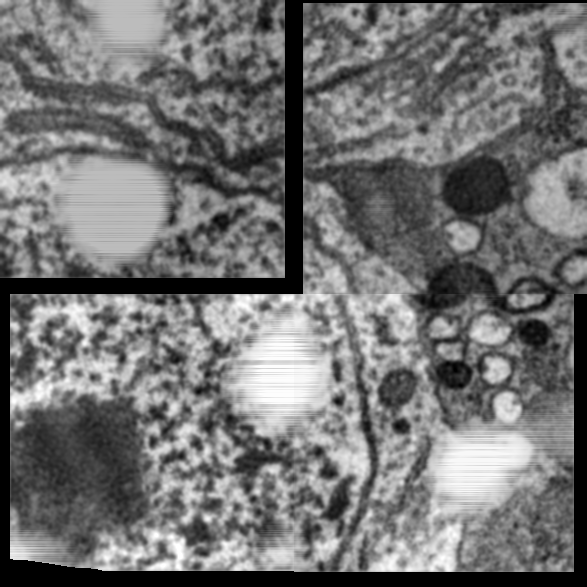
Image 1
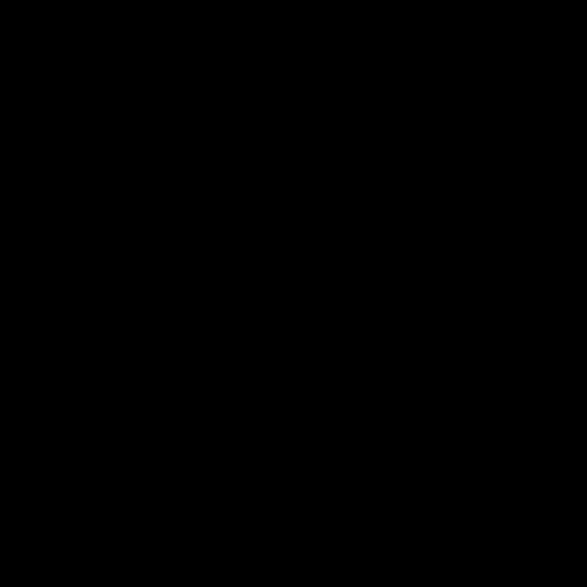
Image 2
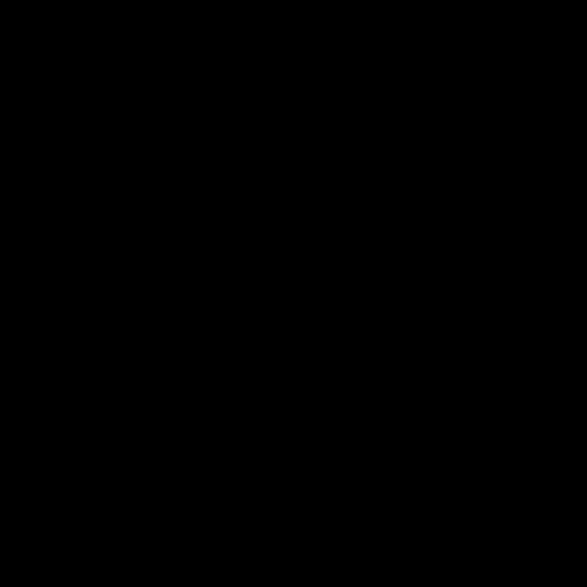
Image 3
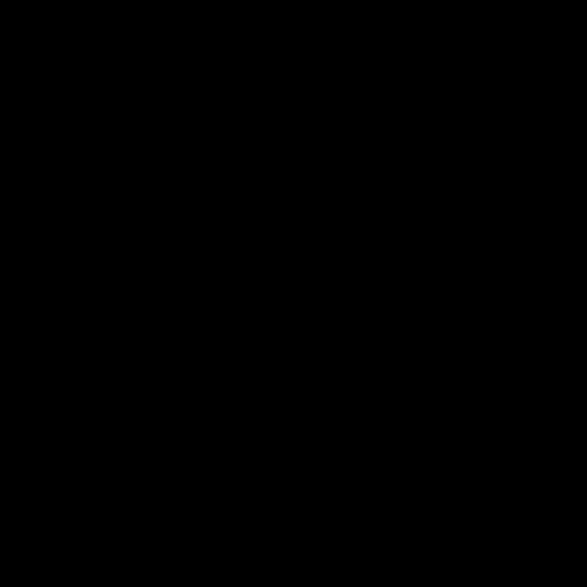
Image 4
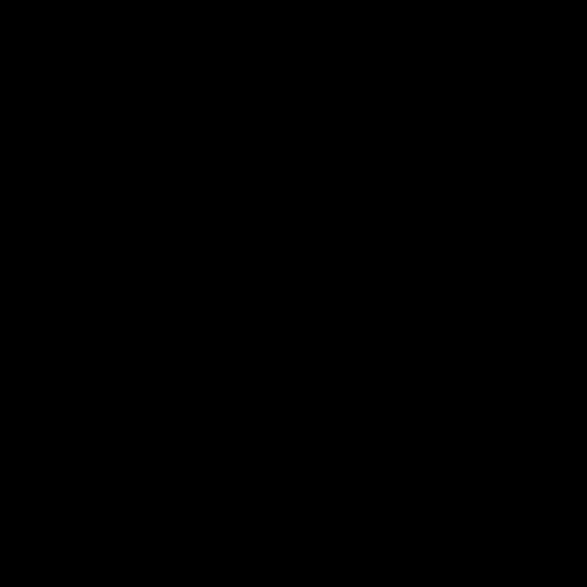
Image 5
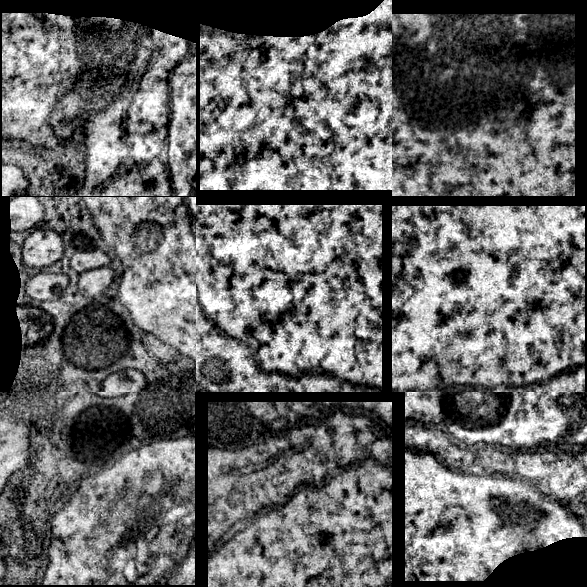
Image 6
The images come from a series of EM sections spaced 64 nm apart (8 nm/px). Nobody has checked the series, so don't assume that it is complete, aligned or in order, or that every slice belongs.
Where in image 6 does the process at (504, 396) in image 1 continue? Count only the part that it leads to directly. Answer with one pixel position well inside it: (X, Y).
(21, 213)

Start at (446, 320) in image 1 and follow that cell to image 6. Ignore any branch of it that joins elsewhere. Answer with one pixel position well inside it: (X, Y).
(93, 283)

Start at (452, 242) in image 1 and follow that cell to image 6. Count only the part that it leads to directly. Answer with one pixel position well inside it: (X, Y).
(126, 383)

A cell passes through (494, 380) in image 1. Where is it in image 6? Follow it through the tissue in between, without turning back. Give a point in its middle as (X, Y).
(42, 248)

